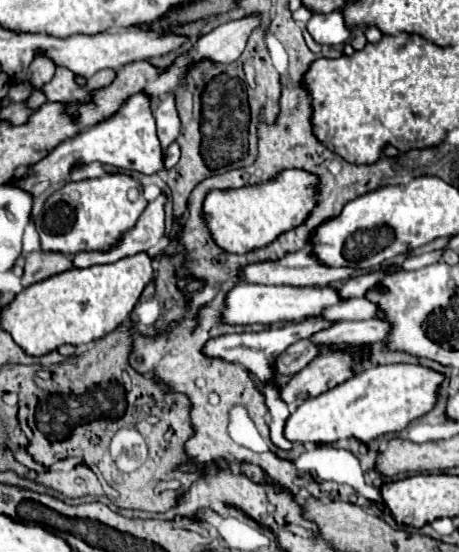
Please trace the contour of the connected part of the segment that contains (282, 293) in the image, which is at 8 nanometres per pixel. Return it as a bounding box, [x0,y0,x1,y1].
[221,282,341,326]

